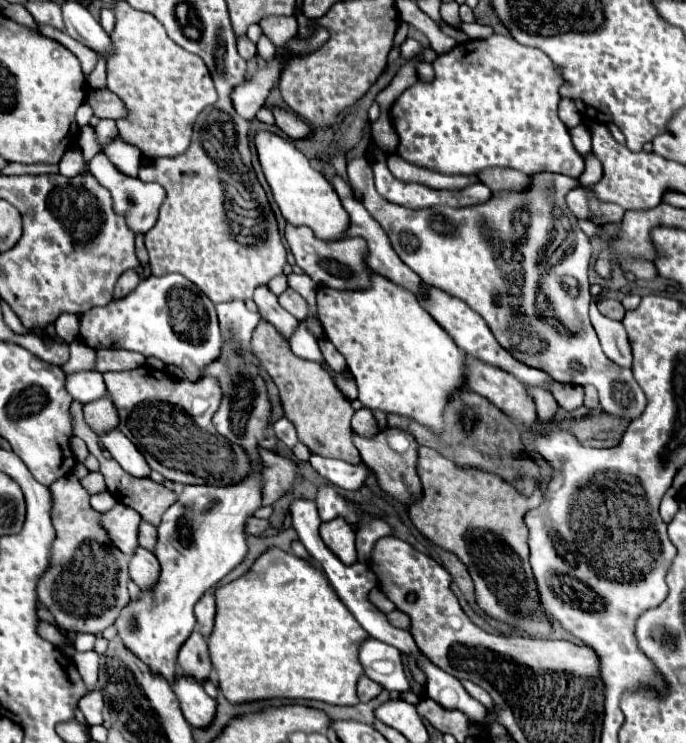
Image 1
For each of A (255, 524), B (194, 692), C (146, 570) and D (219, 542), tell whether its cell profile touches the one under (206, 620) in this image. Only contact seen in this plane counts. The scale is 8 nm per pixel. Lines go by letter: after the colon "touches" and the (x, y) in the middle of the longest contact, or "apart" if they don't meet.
A: apart
B: apart
C: apart
D: touches (194, 606)

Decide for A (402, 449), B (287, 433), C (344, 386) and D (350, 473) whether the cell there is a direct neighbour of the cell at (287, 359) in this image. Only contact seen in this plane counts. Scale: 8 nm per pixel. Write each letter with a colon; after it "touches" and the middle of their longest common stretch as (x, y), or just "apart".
A: touches (356, 447)
B: touches (294, 427)
C: touches (334, 383)
D: touches (336, 458)

